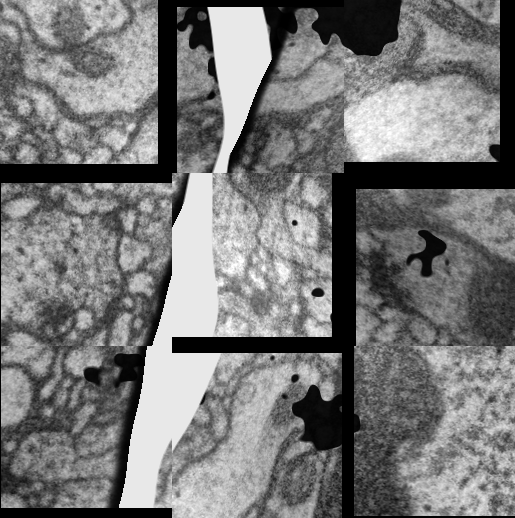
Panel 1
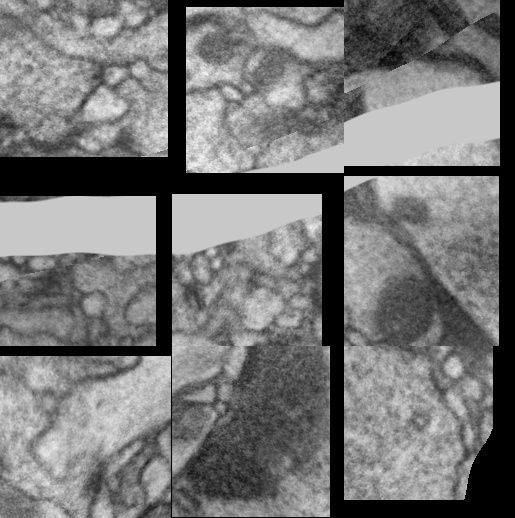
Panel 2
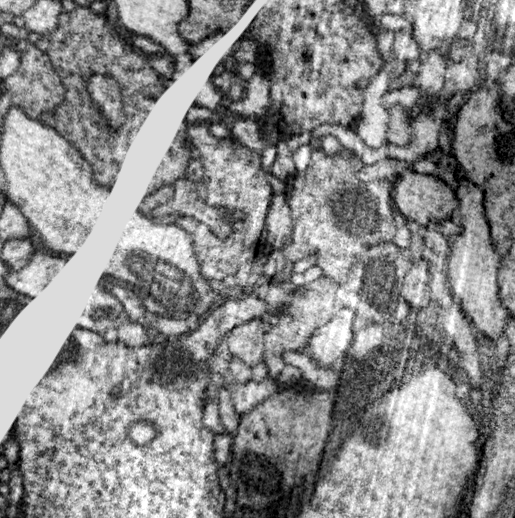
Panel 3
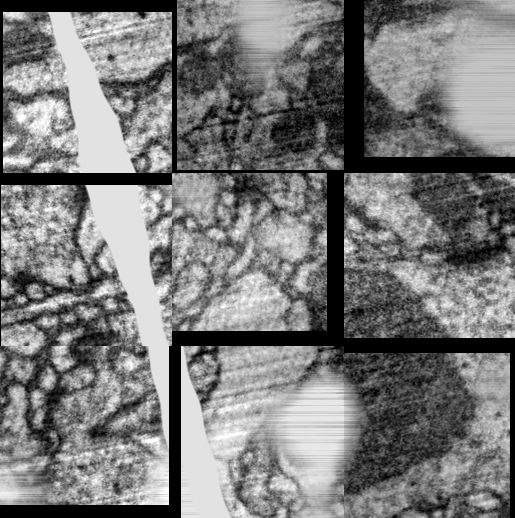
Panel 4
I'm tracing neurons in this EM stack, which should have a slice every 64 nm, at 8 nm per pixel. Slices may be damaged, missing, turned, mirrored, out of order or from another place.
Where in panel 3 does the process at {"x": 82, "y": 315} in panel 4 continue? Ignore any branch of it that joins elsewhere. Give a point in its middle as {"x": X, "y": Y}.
{"x": 248, "y": 132}

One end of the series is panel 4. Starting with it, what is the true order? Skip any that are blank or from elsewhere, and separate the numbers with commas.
4, 2, 1, 3

